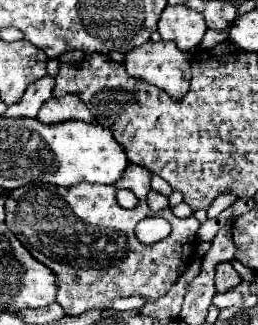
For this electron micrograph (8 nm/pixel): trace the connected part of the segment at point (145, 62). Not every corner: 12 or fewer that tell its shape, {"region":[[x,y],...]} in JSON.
{"region":[[145,42],[125,54],[131,76],[183,98],[191,66],[175,42]]}

